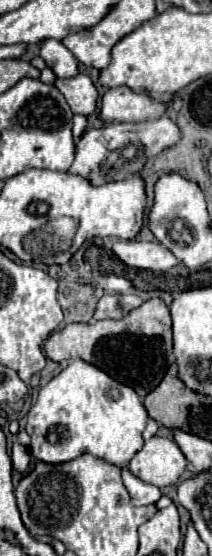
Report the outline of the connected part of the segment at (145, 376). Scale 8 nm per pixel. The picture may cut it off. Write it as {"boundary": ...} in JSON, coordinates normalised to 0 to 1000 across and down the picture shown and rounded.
{"boundary":[[[708,538],[566,577],[491,574],[443,581],[330,581],[245,599],[208,617],[208,628],[217,638],[264,653],[321,646],[434,653],[557,689],[623,696],[679,718],[717,700],[745,696],[783,674],[783,664],[821,653],[802,556],[764,538]]]}

